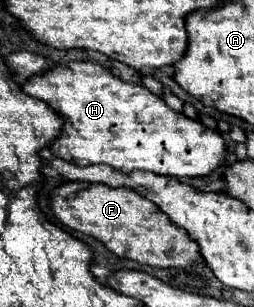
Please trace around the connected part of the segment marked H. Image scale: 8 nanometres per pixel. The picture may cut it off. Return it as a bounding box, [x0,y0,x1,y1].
[23,61,227,177]

